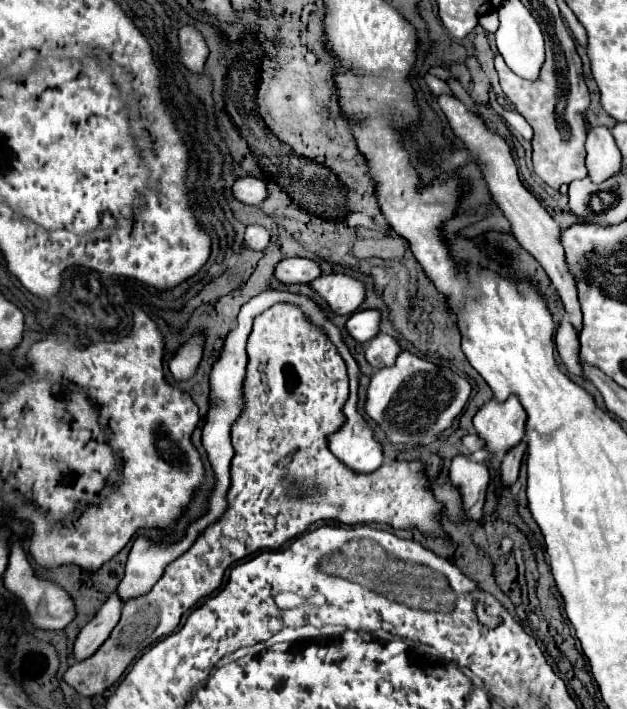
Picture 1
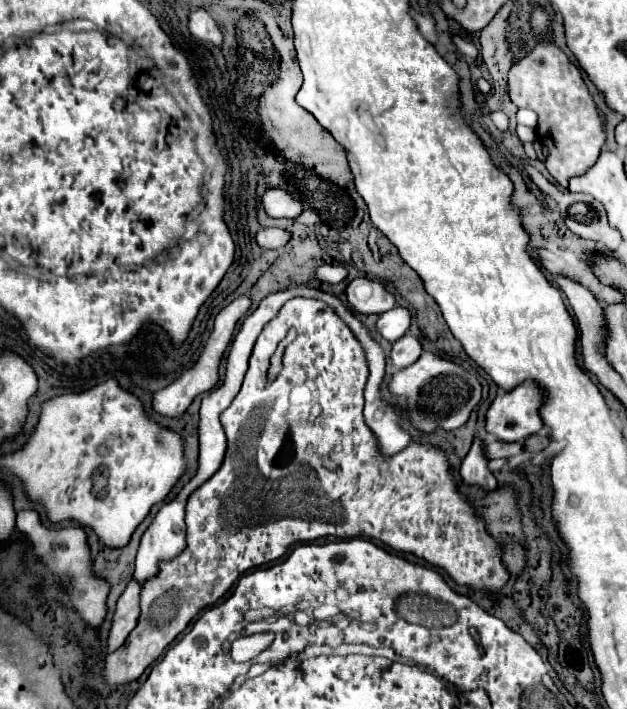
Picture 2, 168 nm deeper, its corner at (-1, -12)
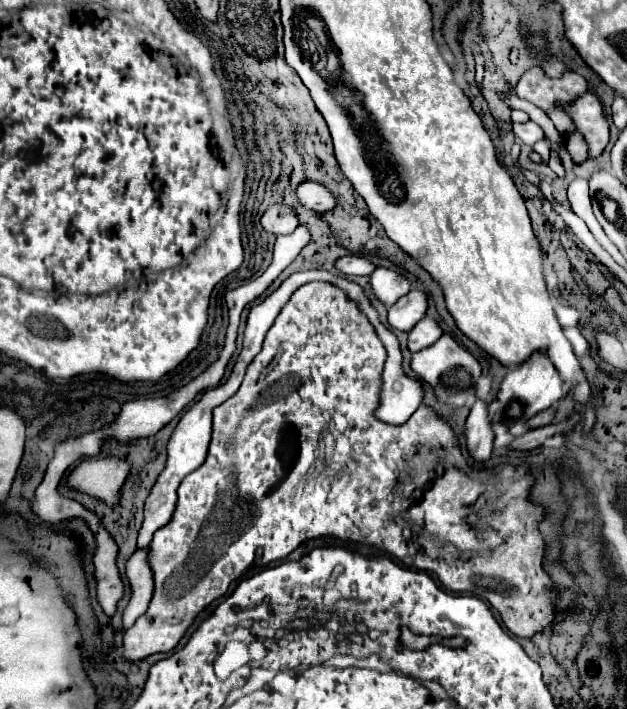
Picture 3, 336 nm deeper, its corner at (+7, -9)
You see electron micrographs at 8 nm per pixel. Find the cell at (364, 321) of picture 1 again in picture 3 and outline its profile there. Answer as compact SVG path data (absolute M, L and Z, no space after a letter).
M414 289L388 309L388 321L400 331L410 331L426 315L426 309L428 295L420 289Z

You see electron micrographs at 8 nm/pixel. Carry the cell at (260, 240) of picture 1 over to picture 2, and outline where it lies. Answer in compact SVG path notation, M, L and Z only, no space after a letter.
M266 228L266 230L260 230L256 234L256 242L258 242L258 246L262 250L278 250L288 240L290 240L288 232L286 230L280 230L280 228Z

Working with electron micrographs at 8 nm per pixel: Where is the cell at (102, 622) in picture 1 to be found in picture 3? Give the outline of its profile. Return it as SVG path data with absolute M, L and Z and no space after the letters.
M148 547L138 549L126 565L128 581L132 585L132 599L124 611L124 629L132 627L142 617L152 601L152 569L148 565Z

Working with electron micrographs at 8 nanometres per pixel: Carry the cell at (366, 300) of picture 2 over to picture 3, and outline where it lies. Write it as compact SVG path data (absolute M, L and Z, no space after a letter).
M380 267L372 273L370 277L370 287L372 291L376 293L376 297L386 305L394 305L400 297L404 297L412 283L406 275L402 275L400 271L394 271L394 269L386 269L386 267Z

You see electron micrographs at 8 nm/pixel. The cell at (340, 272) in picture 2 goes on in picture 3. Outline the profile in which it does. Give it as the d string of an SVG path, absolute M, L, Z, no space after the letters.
M348 255L336 261L336 267L344 275L372 275L376 265L368 257L358 257L358 255Z

